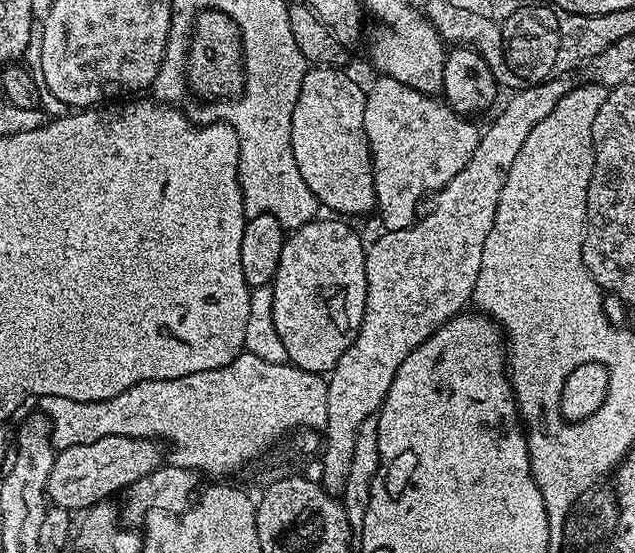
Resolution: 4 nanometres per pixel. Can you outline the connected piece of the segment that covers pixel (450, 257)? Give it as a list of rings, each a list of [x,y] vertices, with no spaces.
[[[567,77],[550,79],[548,83],[539,83],[536,87],[515,91],[512,94],[512,99],[504,105],[503,112],[487,128],[485,126],[482,128],[477,141],[477,149],[473,149],[473,157],[469,157],[469,162],[465,165],[465,169],[461,169],[461,173],[457,173],[457,177],[453,177],[453,181],[449,181],[440,191],[434,192],[433,200],[435,199],[435,204],[432,205],[431,212],[424,219],[423,216],[416,218],[414,224],[405,229],[397,229],[396,231],[384,230],[382,232],[383,236],[372,247],[370,244],[366,248],[365,281],[367,282],[367,296],[365,297],[363,320],[357,329],[357,337],[353,337],[353,345],[349,345],[349,349],[345,349],[345,353],[341,353],[341,361],[337,361],[337,365],[326,376],[327,392],[329,393],[329,417],[327,418],[327,426],[321,435],[321,456],[323,455],[323,460],[319,463],[317,479],[330,495],[342,496],[345,489],[345,481],[349,481],[349,469],[353,465],[353,448],[357,441],[357,429],[361,429],[361,425],[365,425],[365,421],[372,418],[382,407],[385,397],[389,393],[389,385],[393,385],[393,377],[397,377],[397,369],[401,369],[401,361],[405,361],[405,357],[409,357],[409,353],[413,353],[413,349],[417,349],[417,345],[424,343],[443,323],[447,323],[454,315],[460,314],[466,308],[463,307],[466,303],[470,304],[472,302],[471,294],[477,285],[477,272],[481,269],[481,253],[485,250],[485,237],[489,237],[489,229],[493,229],[493,217],[497,217],[497,201],[501,201],[501,189],[505,189],[505,177],[509,177],[509,169],[513,165],[517,153],[521,151],[521,145],[525,143],[525,137],[529,137],[529,133],[533,131],[533,125],[545,118],[557,105],[557,101],[561,101],[561,97],[571,91],[573,83],[572,80],[569,80],[570,78]]]

